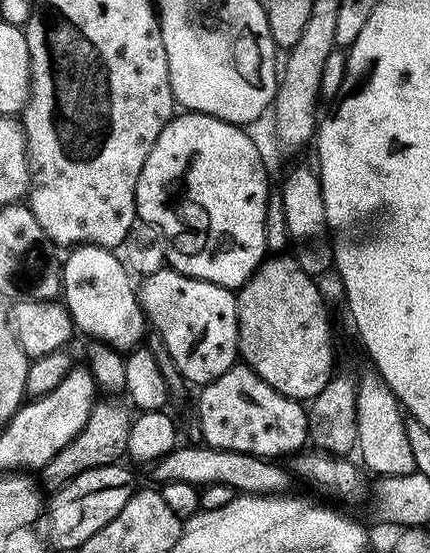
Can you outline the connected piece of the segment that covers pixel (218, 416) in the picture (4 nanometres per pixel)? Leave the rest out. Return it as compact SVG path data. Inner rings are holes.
M237 362L213 382L202 385L200 392L197 418L200 439L208 448L262 458L281 458L277 456L300 451L311 434L308 409L300 401L273 390L242 362Z

